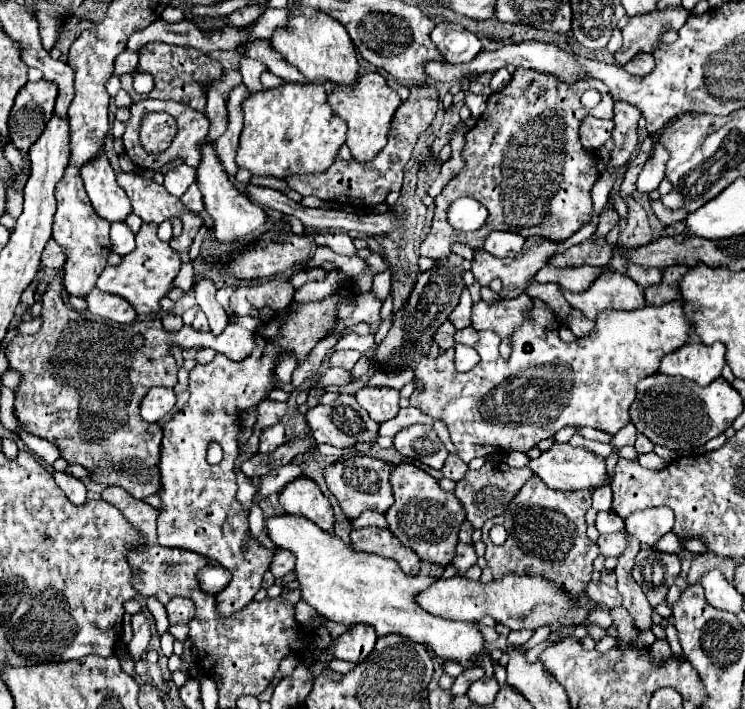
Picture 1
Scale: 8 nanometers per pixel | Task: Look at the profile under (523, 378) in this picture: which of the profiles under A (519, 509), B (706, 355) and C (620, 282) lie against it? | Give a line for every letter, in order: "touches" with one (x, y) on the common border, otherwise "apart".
A: apart
B: touches (669, 353)
C: touches (618, 309)

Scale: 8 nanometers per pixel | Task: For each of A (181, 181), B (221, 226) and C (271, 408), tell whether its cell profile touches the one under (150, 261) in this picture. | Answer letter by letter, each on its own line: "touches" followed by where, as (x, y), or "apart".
A: apart
B: apart
C: apart

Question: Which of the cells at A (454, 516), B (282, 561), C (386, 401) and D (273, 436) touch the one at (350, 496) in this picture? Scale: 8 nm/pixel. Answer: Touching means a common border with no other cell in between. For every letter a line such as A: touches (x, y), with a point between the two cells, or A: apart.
A: touches (391, 489)
B: apart
C: apart
D: apart

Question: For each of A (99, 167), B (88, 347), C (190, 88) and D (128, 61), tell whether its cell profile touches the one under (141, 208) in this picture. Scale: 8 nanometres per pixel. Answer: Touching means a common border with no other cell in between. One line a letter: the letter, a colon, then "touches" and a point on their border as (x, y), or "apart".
A: touches (125, 193)
B: apart
C: apart
D: apart

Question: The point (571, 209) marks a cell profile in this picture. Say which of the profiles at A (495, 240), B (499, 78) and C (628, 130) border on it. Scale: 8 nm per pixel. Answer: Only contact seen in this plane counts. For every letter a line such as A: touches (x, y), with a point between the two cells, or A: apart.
A: touches (503, 230)
B: touches (505, 86)
C: touches (613, 110)

